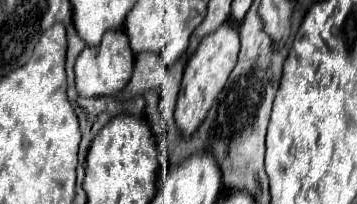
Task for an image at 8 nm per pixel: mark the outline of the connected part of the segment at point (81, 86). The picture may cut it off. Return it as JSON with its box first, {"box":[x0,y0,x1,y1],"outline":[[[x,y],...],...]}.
{"box":[75,30,133,96],"outline":[[[111,30],[99,46],[87,46],[75,60],[75,82],[81,96],[109,96],[125,88],[133,74],[133,52],[123,30]]]}

